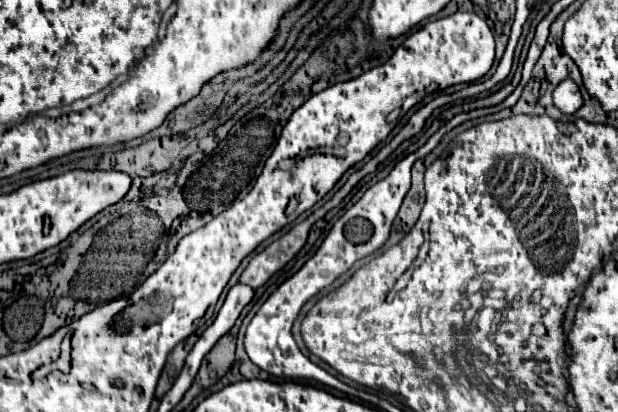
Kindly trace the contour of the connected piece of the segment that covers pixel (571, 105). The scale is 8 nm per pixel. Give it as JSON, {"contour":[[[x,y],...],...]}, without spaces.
{"contour":[[[568,77],[554,89],[554,105],[562,111],[572,115],[576,109],[582,107],[582,95],[578,85]]]}

